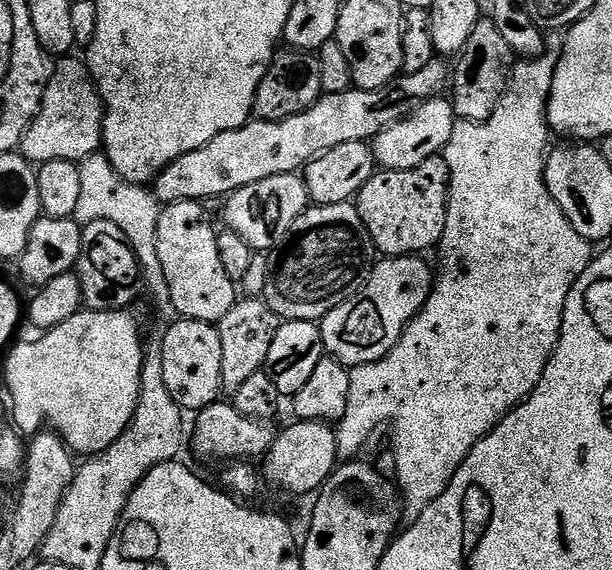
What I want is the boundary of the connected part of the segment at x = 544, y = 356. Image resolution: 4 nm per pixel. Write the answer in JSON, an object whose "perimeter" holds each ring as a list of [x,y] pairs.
{"perimeter":[[[518,60],[513,63],[512,66],[512,77],[506,83],[506,91],[502,94],[500,104],[496,104],[496,108],[492,112],[492,116],[488,116],[488,120],[483,122],[463,122],[461,120],[455,121],[454,127],[452,128],[452,136],[448,140],[446,149],[444,151],[444,157],[448,164],[448,172],[450,173],[450,198],[446,202],[446,227],[442,233],[442,240],[440,243],[440,251],[442,250],[442,274],[440,270],[440,277],[434,283],[434,289],[430,291],[428,300],[424,304],[424,308],[419,314],[412,319],[409,326],[403,330],[400,340],[394,347],[392,347],[388,353],[385,354],[380,360],[376,360],[372,364],[364,364],[363,366],[355,366],[350,370],[350,387],[348,388],[348,408],[344,412],[344,416],[340,421],[336,423],[336,444],[338,445],[338,457],[342,460],[354,460],[359,457],[358,454],[362,450],[362,445],[370,438],[370,433],[377,428],[381,422],[387,422],[390,425],[390,438],[394,441],[394,470],[398,473],[396,477],[396,485],[400,491],[401,501],[404,503],[404,510],[407,515],[417,516],[421,514],[422,507],[426,506],[433,500],[433,498],[439,498],[446,489],[448,484],[452,480],[452,476],[458,471],[458,465],[462,463],[468,456],[468,452],[472,447],[480,441],[480,439],[486,437],[499,422],[502,421],[502,417],[509,410],[513,410],[519,402],[529,396],[531,391],[534,390],[534,385],[540,380],[542,370],[546,367],[546,361],[554,355],[554,349],[558,343],[558,334],[562,331],[562,313],[564,312],[564,304],[566,303],[566,297],[568,292],[576,284],[576,280],[582,273],[585,272],[590,266],[592,261],[592,243],[589,242],[584,236],[580,236],[580,232],[576,232],[576,228],[572,228],[572,224],[568,224],[568,220],[564,216],[564,212],[560,212],[560,204],[556,204],[556,200],[552,200],[552,196],[548,192],[546,187],[546,181],[544,180],[544,172],[546,171],[546,155],[548,153],[548,145],[546,141],[552,138],[552,131],[546,121],[546,101],[550,99],[550,92],[545,81],[537,82],[534,77],[538,74],[538,62],[534,60]]]}

